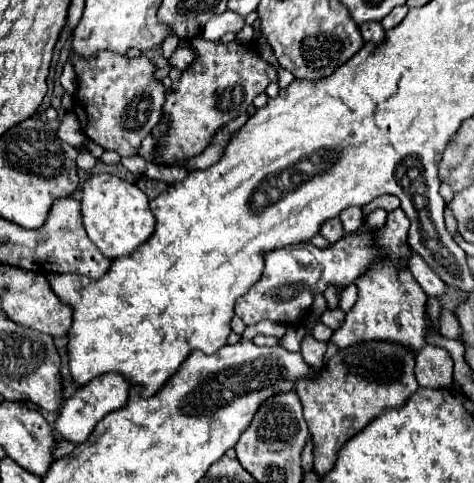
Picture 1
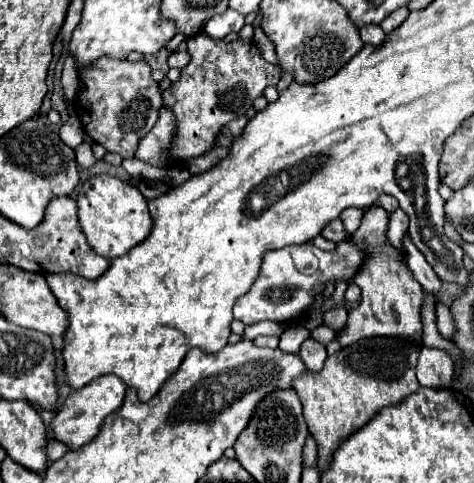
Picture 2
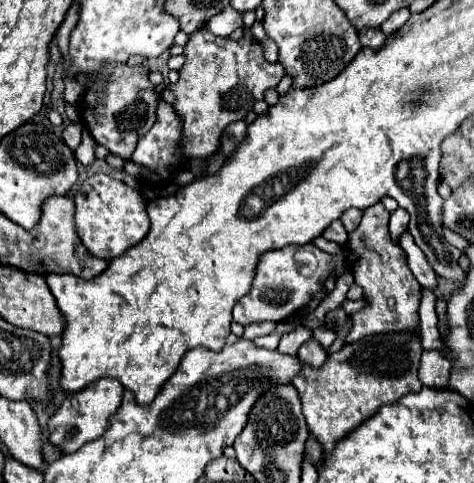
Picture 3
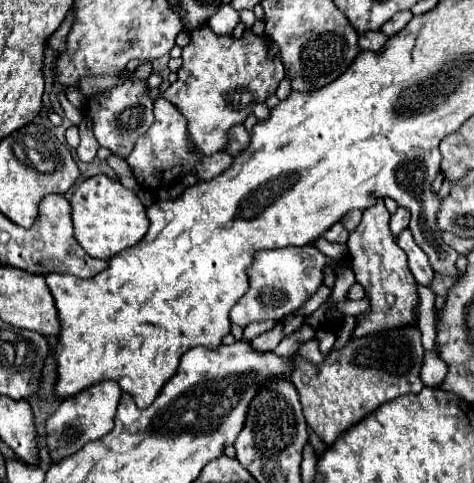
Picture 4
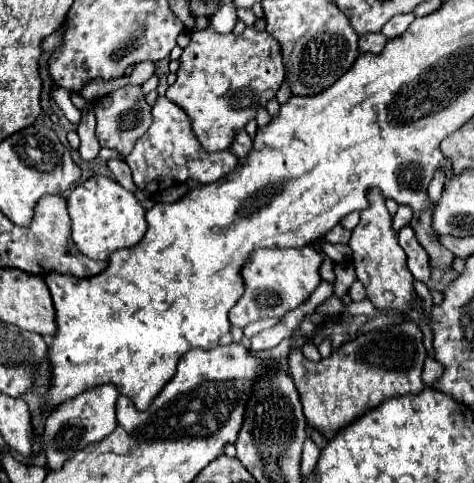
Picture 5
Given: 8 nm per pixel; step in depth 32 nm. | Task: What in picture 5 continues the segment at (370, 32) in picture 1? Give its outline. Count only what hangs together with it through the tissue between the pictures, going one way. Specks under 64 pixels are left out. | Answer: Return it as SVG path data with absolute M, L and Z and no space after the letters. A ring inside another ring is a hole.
M380 32L364 34L364 36L360 36L360 40L358 40L358 48L360 48L360 52L380 54L382 48L384 48L384 44L386 44L386 40L388 40L388 38L386 38L384 34L380 34Z

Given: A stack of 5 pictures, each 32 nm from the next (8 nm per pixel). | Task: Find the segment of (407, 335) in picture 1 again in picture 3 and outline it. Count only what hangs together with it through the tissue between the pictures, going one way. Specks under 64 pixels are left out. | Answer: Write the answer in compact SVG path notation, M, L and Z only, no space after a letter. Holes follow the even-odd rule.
M374 204L368 210L364 210L360 226L350 234L348 244L352 244L352 250L358 254L358 262L354 266L354 282L362 286L366 304L350 316L352 328L344 340L346 344L372 334L420 330L418 306L422 298L422 288L406 264L404 250L390 240L388 218L390 212L382 204Z

